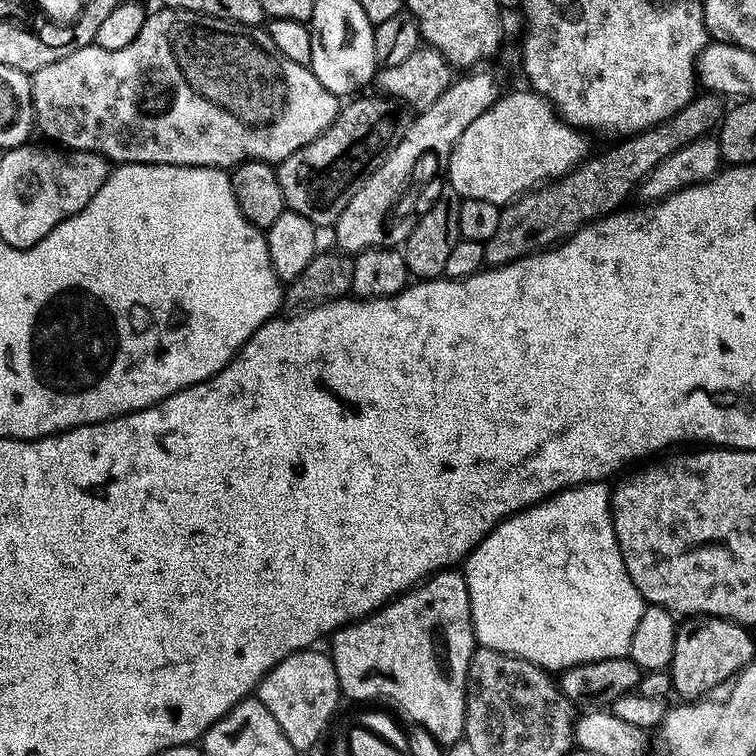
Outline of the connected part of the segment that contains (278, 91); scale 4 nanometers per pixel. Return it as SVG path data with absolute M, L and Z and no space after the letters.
M161 7L160 12L153 11L142 26L142 34L130 42L130 46L122 46L122 50L102 50L95 42L87 48L73 47L66 58L58 62L50 62L50 66L42 66L42 70L31 73L32 101L36 111L35 127L48 140L57 140L57 145L73 152L93 152L109 162L121 164L181 164L195 168L222 168L231 170L237 164L248 160L266 160L279 162L290 154L294 154L302 146L306 146L314 138L318 138L336 120L341 101L332 92L318 82L307 64L290 62L278 46L270 38L263 27L251 24L231 24L229 20L215 20L213 16L200 16L197 12L181 12L178 8Z

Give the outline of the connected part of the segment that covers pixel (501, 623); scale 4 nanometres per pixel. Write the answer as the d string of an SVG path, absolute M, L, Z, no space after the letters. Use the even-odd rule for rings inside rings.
M607 483L564 488L539 504L503 520L468 553L462 564L470 594L472 632L481 648L508 652L552 674L570 666L627 656L634 626L646 601L630 582L612 525Z

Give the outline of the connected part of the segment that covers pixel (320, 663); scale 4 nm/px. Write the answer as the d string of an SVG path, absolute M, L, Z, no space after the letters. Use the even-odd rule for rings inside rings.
M301 650L285 656L282 662L278 662L267 672L263 680L260 681L258 689L258 699L274 714L274 722L282 726L282 734L296 747L297 750L312 748L320 740L320 735L328 728L328 723L332 720L332 715L336 712L336 703L342 700L338 674L332 665L332 657L327 651L316 652L317 650Z

